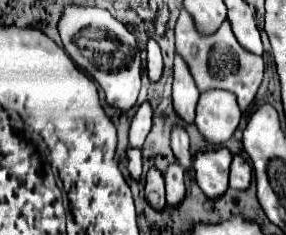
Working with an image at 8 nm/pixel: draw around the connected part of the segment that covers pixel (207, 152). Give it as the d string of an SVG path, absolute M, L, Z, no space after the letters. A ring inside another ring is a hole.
M199 149L193 159L195 181L201 191L215 199L227 191L227 177L229 177L229 163L231 163L229 149Z

